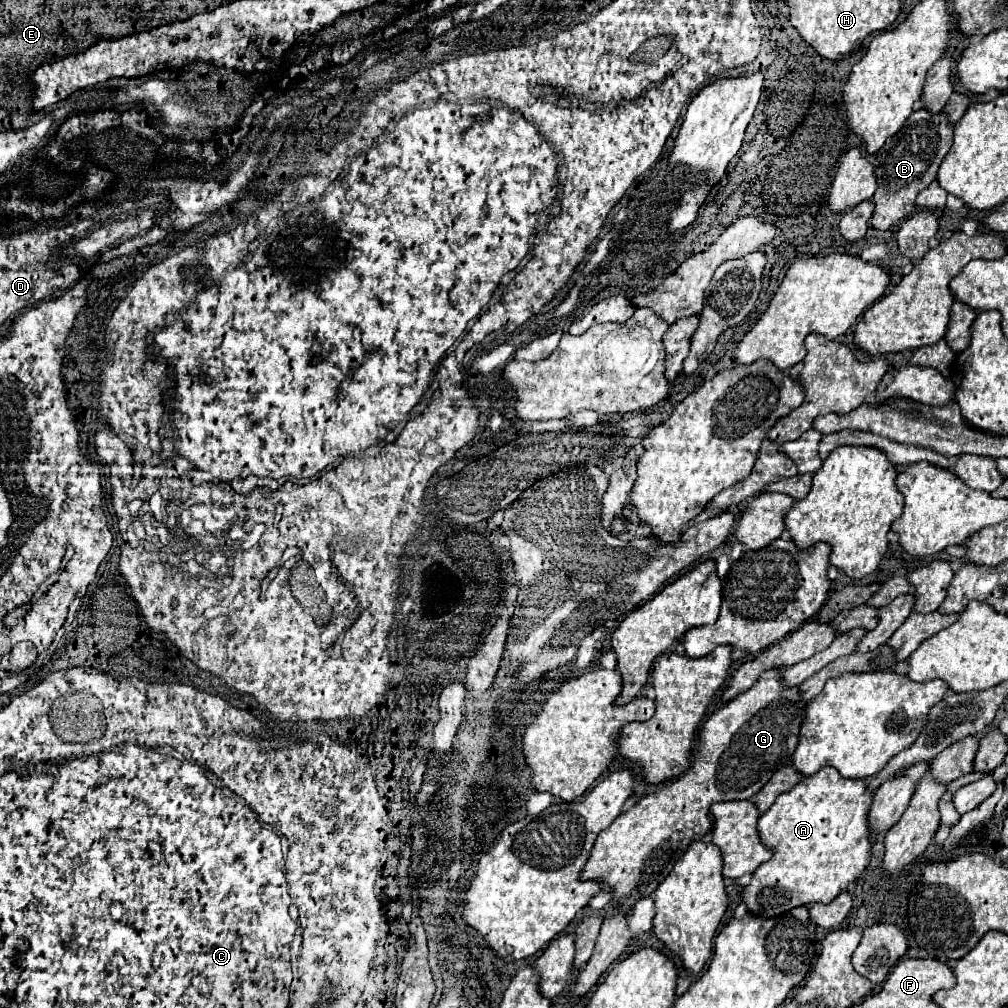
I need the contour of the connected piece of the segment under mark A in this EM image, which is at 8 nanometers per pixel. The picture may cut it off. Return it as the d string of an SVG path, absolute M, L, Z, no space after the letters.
M823 767L815 775L801 779L791 791L779 795L757 823L761 843L769 847L773 855L753 873L751 883L743 889L741 901L747 905L747 913L771 919L801 905L831 903L845 891L847 885L863 873L871 857L871 827L867 821L871 801L873 795L869 795L865 781L843 779L835 767Z

